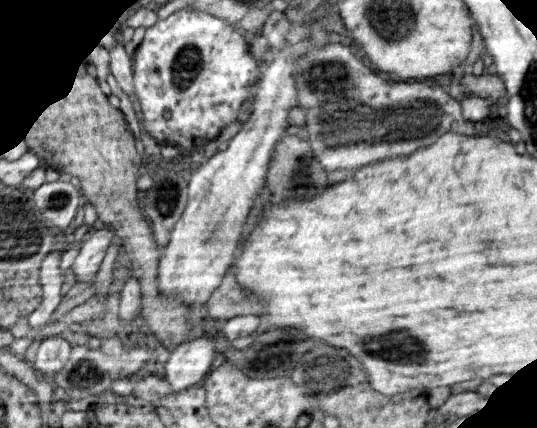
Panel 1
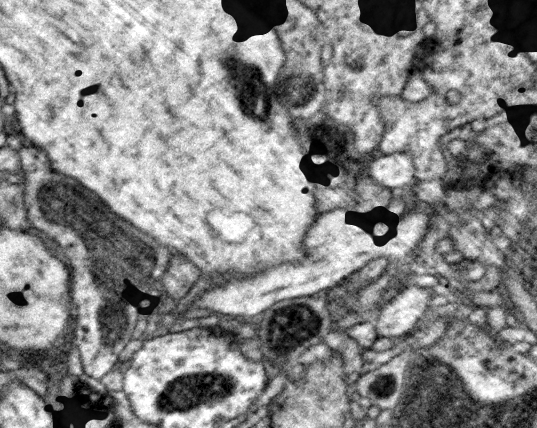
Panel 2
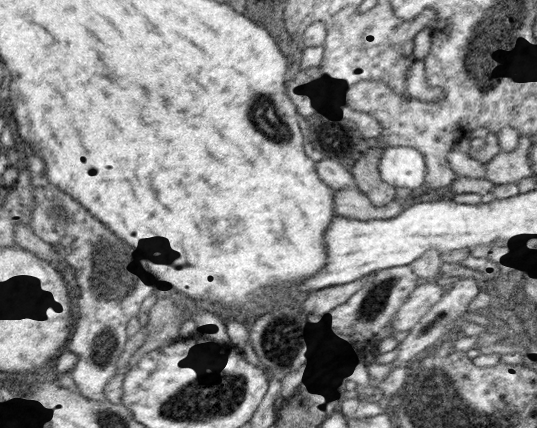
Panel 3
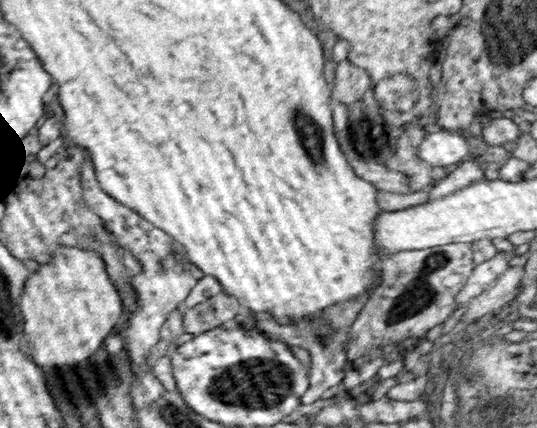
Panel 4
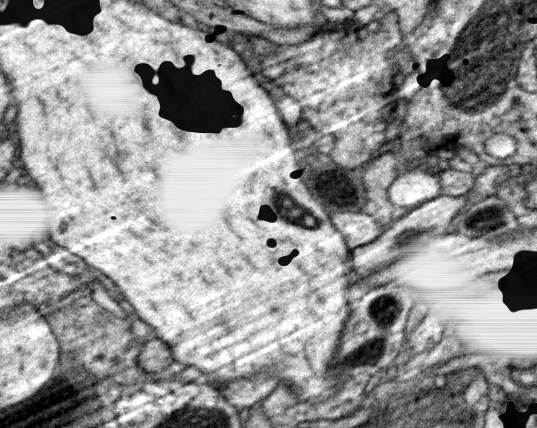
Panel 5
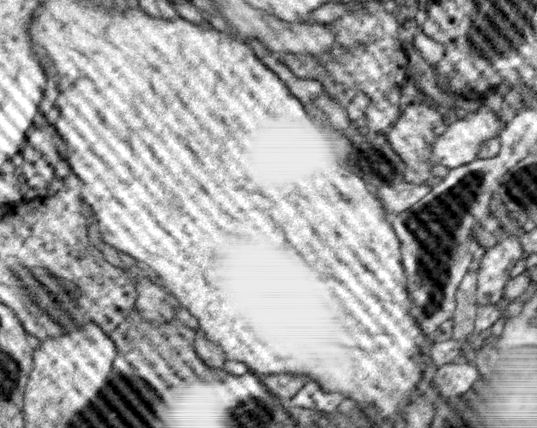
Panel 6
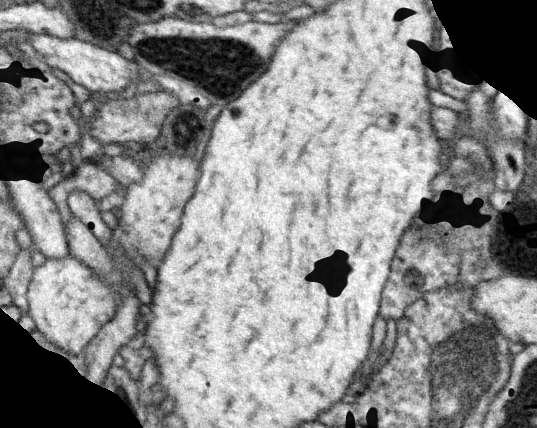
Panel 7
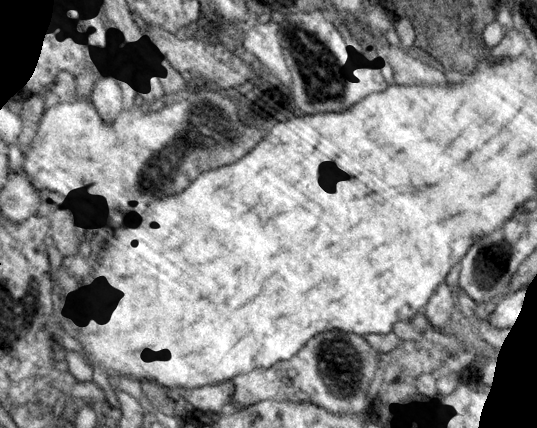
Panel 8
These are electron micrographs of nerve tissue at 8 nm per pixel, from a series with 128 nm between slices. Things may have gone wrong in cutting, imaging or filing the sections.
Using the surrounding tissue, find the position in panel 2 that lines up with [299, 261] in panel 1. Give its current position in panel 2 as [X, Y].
[232, 183]

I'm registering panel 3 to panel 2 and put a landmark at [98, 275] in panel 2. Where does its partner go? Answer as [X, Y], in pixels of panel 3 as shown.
[93, 283]

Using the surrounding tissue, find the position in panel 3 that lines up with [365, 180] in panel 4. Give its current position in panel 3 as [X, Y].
[340, 187]

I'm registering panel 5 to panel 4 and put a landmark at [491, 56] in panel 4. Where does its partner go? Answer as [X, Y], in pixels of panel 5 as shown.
[450, 111]

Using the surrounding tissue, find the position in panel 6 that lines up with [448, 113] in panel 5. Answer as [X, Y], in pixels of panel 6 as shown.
[470, 74]

